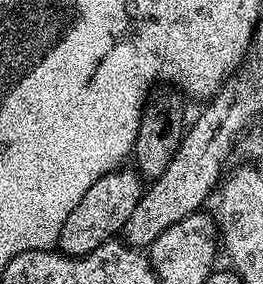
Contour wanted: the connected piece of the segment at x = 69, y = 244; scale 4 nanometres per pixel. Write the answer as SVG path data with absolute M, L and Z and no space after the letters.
M120 167L114 173L101 175L101 179L97 179L97 183L85 191L85 199L73 207L69 219L65 219L65 227L61 229L57 242L58 252L64 257L84 257L89 255L89 251L97 251L97 247L106 241L118 238L129 215L133 215L137 203L142 199L144 188L144 178L131 167Z

